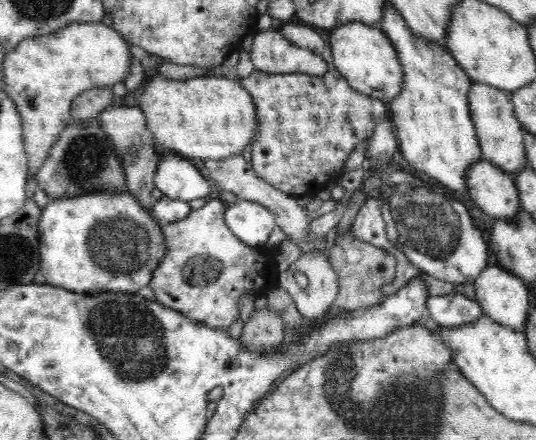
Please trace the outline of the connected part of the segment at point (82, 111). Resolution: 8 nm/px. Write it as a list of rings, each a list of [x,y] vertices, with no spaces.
[[[91,88],[82,91],[73,100],[70,112],[74,121],[83,122],[97,117],[115,101],[113,88]]]

